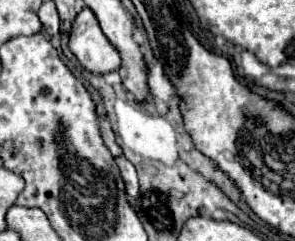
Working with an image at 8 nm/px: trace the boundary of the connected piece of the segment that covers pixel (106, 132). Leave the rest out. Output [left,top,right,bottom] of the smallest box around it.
[99,117,123,155]

